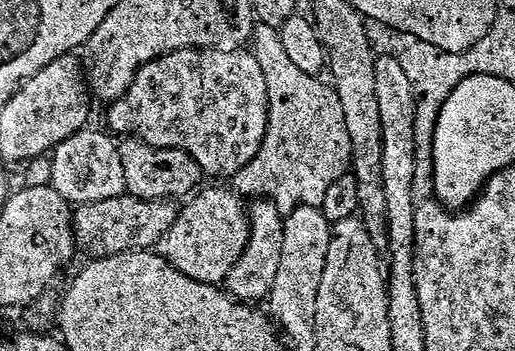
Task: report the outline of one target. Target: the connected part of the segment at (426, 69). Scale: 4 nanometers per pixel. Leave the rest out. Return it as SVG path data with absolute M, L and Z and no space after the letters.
M409 34L396 51L401 62L401 68L408 75L410 85L416 95L414 144L414 194L416 201L422 202L434 195L434 176L432 174L432 136L435 133L436 118L443 101L457 83L455 71L459 74L465 72L460 53L440 50L431 40L421 39L419 36Z

